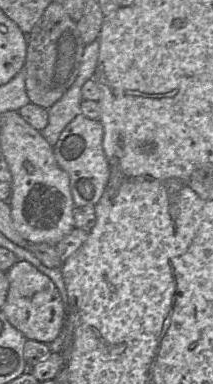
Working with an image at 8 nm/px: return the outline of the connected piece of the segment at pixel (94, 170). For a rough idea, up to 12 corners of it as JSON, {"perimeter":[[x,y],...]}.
{"perimeter":[[80,114],[53,146],[77,207],[95,206],[110,168],[100,120]]}

